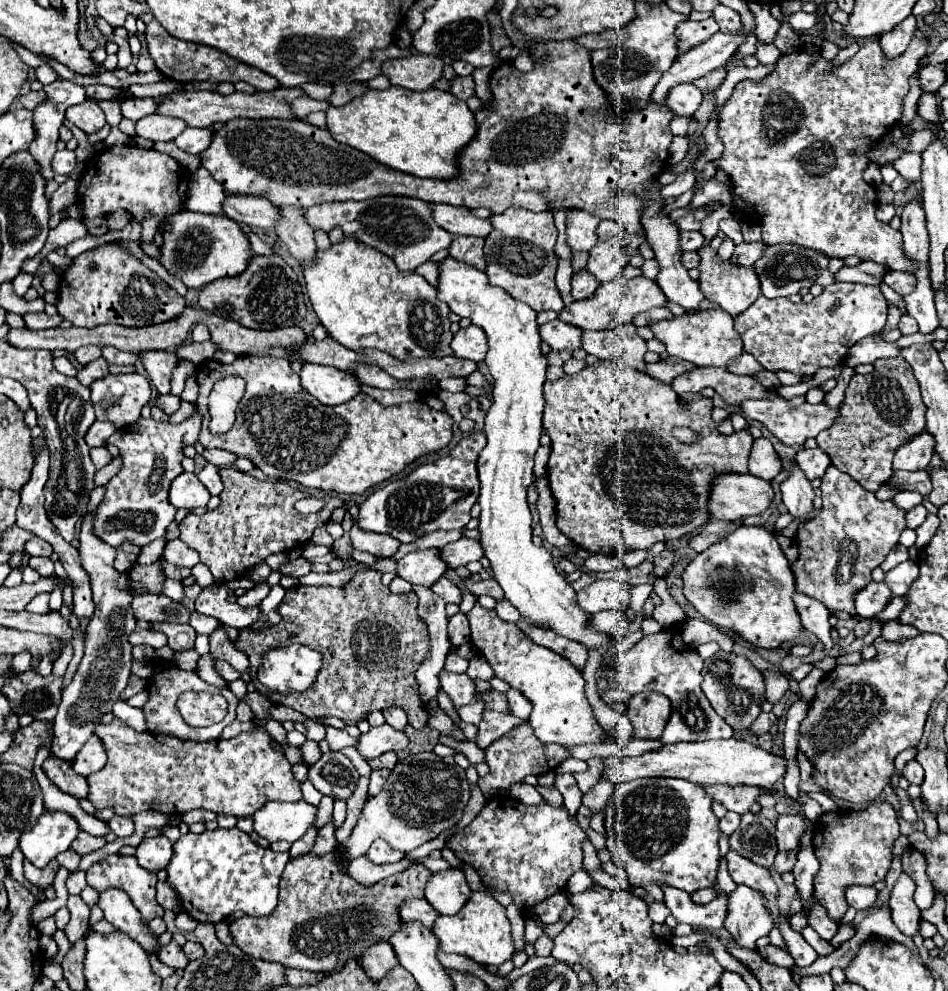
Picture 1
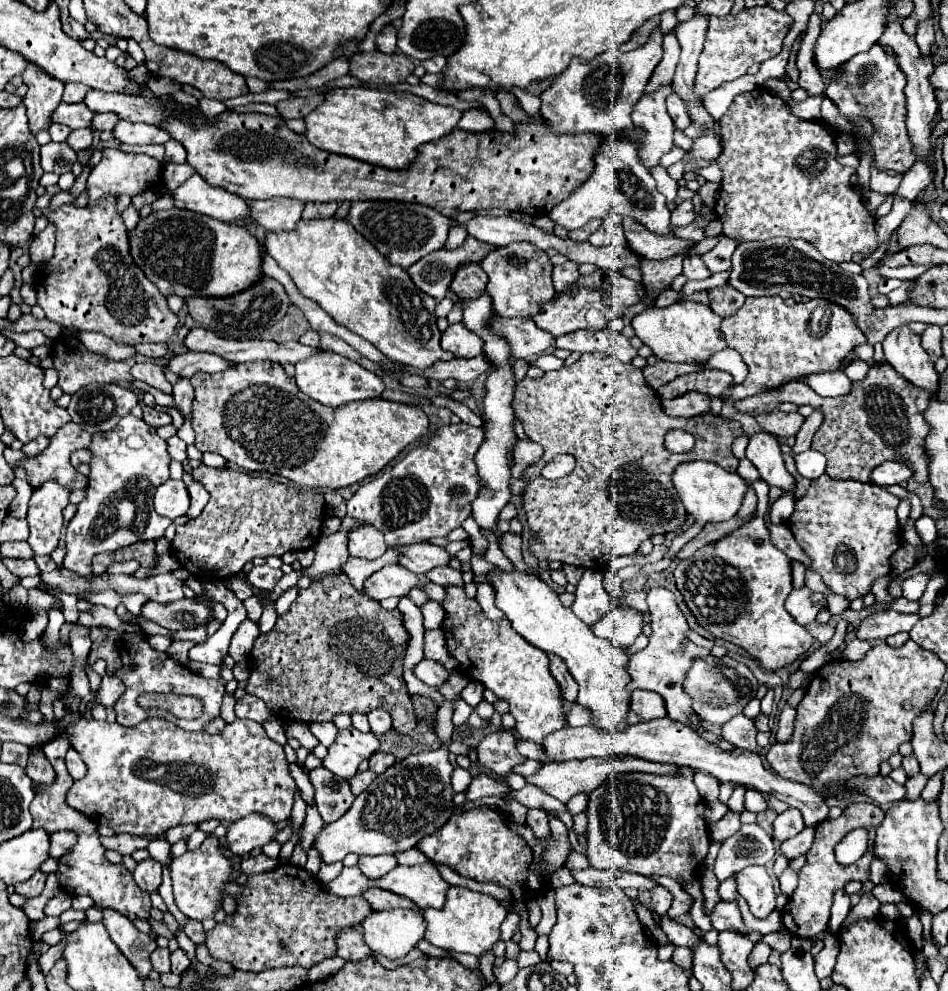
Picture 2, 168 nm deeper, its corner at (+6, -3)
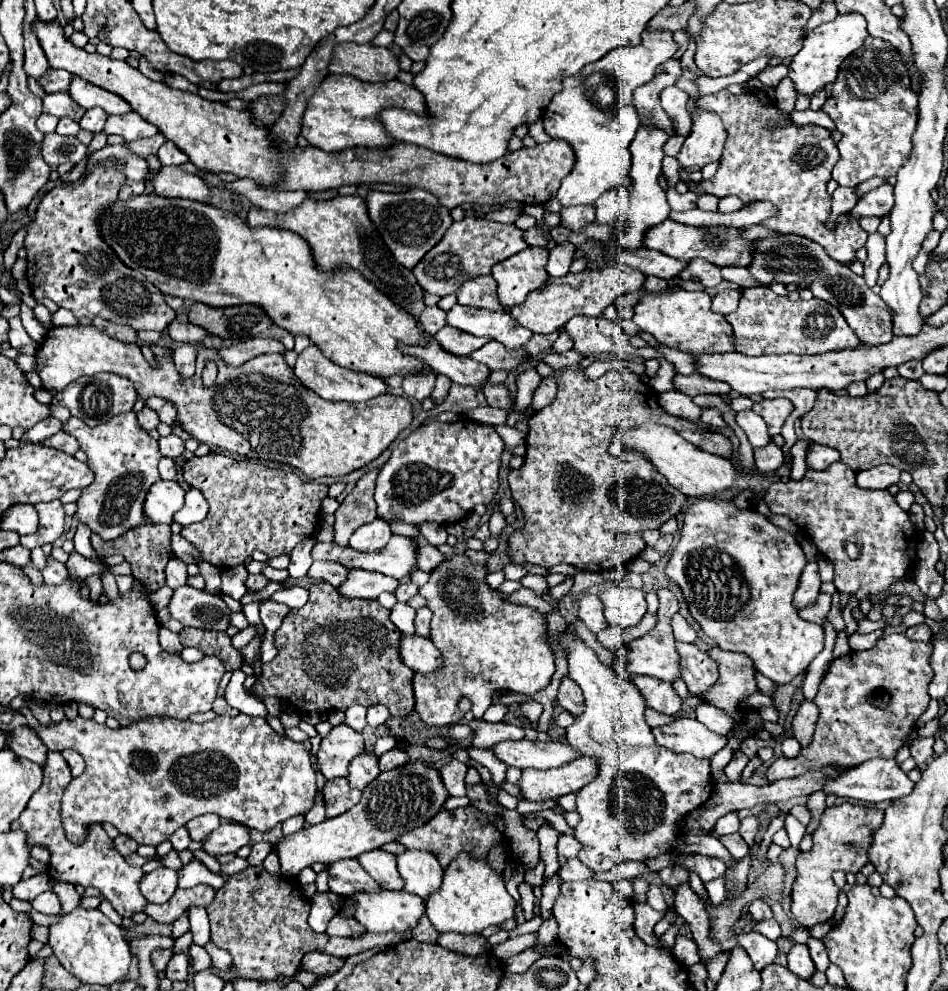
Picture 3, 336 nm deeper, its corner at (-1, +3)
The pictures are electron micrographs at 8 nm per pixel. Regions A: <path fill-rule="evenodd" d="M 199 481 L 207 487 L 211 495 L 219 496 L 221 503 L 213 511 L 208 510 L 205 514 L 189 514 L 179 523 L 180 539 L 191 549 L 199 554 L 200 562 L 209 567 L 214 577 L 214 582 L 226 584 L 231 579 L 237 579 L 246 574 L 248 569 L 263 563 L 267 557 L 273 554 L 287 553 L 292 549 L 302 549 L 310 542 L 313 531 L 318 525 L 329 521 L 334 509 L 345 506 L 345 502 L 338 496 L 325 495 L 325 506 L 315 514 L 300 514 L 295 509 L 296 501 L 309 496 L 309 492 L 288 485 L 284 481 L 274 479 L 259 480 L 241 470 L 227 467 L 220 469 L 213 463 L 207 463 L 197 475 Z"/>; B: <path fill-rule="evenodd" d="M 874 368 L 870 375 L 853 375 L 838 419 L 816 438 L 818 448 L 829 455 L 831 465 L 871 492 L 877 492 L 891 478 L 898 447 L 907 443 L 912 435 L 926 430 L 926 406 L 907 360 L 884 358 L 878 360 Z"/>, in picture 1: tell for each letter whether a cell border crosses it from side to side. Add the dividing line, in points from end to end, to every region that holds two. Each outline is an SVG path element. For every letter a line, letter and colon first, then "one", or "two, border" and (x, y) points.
A: two, border (220, 469), (219, 476), (222, 482), (222, 489), (219, 495)
B: one

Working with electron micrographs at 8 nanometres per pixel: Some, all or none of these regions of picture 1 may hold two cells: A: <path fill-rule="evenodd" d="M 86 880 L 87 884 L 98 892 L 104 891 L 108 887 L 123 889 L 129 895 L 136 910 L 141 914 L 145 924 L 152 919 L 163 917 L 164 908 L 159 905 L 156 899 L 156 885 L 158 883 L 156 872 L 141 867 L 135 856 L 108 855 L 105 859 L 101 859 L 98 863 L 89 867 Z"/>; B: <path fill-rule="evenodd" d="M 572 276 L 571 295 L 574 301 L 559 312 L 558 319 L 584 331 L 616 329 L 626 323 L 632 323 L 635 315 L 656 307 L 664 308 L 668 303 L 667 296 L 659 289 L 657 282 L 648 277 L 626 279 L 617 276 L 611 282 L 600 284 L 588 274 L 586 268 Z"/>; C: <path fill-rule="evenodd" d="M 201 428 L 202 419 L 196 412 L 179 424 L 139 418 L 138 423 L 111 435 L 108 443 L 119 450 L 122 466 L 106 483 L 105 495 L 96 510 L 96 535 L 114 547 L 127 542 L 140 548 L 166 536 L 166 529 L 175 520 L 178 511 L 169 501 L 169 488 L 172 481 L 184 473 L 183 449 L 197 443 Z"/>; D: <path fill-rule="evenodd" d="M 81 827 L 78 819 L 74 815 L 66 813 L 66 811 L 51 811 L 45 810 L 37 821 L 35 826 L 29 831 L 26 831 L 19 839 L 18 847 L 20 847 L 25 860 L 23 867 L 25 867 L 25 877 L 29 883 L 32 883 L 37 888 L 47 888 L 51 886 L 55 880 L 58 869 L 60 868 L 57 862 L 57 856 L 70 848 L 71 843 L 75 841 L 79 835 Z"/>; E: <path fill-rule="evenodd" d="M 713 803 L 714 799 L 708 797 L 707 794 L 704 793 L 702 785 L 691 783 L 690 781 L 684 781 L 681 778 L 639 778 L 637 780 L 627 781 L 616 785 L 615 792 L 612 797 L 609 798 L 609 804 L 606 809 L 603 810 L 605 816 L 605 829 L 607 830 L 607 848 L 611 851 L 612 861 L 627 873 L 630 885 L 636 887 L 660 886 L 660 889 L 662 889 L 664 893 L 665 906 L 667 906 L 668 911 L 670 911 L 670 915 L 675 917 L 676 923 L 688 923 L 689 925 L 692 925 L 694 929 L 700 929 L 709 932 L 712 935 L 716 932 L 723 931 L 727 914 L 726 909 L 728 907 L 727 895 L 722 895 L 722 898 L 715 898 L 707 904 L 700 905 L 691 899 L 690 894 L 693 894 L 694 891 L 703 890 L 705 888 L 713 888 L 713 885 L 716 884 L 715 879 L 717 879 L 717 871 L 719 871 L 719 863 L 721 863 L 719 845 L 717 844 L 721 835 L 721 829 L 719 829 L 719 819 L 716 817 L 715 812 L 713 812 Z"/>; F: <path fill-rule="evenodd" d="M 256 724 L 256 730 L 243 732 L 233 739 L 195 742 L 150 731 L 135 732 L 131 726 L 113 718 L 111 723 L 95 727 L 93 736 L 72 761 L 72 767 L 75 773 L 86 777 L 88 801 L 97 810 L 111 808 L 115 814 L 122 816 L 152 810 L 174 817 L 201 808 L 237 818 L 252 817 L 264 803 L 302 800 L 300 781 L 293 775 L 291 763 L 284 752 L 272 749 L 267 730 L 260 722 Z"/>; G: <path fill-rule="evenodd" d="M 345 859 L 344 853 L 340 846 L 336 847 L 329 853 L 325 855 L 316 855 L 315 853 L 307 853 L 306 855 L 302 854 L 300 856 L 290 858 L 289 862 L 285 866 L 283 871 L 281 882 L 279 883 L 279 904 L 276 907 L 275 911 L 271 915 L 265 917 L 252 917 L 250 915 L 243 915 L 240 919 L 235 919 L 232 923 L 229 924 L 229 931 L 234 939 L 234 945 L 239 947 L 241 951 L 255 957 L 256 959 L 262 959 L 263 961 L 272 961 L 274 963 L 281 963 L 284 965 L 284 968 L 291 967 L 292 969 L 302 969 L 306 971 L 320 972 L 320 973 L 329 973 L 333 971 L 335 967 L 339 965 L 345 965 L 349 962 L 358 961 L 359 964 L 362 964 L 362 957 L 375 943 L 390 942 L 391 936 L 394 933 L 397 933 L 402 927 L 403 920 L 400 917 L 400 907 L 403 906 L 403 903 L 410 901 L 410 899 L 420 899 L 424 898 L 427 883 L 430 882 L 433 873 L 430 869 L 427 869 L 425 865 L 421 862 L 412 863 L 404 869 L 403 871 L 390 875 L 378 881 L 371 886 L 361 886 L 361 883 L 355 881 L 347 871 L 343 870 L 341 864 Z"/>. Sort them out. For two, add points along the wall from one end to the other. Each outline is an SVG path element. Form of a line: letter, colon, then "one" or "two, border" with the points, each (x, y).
A: one
B: two, border (600, 284), (596, 291), (588, 298), (574, 301)
C: one
D: two, border (25, 858), (35, 866), (40, 867), (45, 866), (54, 857), (56, 858)
E: two, border (660, 886), (674, 886), (689, 894)
F: two, border (94, 734), (102, 741), (106, 751), (106, 762), (99, 770), (91, 773), (86, 778)
G: one

